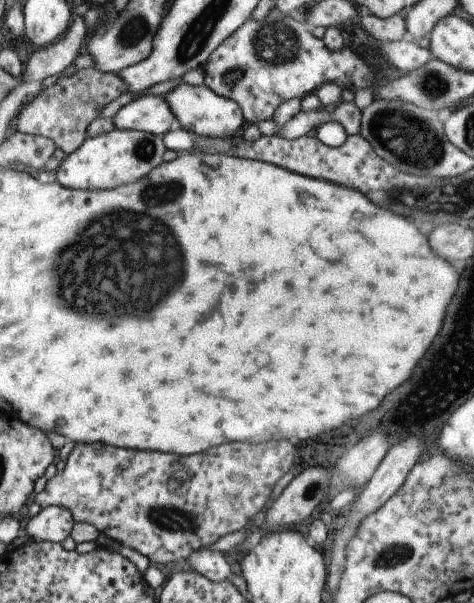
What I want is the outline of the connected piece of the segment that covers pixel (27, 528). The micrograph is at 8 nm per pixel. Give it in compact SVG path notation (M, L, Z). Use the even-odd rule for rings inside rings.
M48 505L42 507L35 516L27 518L21 532L33 541L61 543L71 533L73 524L70 510Z

